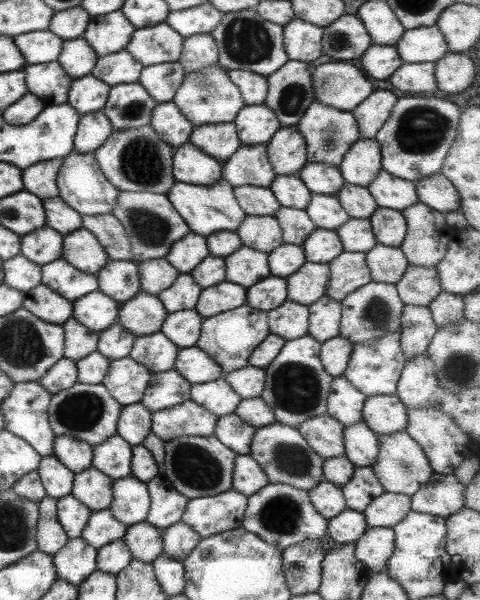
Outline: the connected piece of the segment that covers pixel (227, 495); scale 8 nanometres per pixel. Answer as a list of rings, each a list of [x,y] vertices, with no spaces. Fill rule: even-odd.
[[[233,489],[212,496],[191,498],[180,521],[203,539],[240,527],[246,505],[247,498]]]

